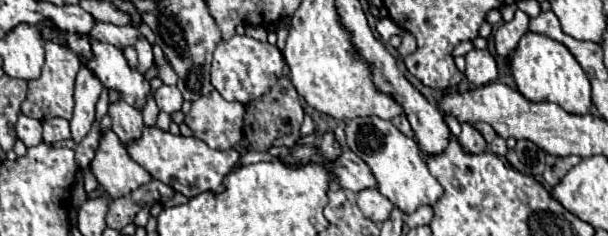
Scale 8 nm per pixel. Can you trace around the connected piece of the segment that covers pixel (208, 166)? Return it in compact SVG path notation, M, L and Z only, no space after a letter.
M144 127L142 135L132 143L124 143L124 147L128 155L136 163L140 163L154 179L174 187L174 191L180 191L186 197L196 197L204 191L222 191L222 179L234 169L236 161L240 159L240 153L236 149L216 151L196 137L172 135L170 131L162 131L158 127Z

